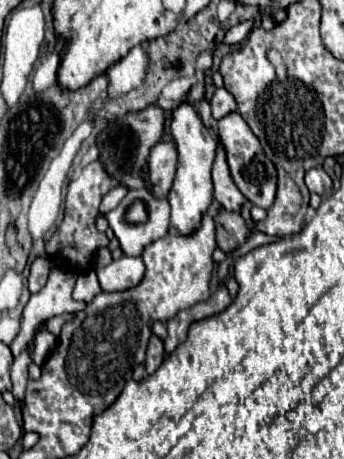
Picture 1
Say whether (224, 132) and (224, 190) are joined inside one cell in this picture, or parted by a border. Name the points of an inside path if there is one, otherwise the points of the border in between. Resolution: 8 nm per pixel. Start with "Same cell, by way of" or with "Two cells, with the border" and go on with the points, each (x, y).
Two cells, with the border (218, 143), (221, 143), (222, 149), (225, 149), (226, 161), (229, 165), (230, 177), (233, 179), (234, 185), (237, 186), (241, 194), (248, 201)

